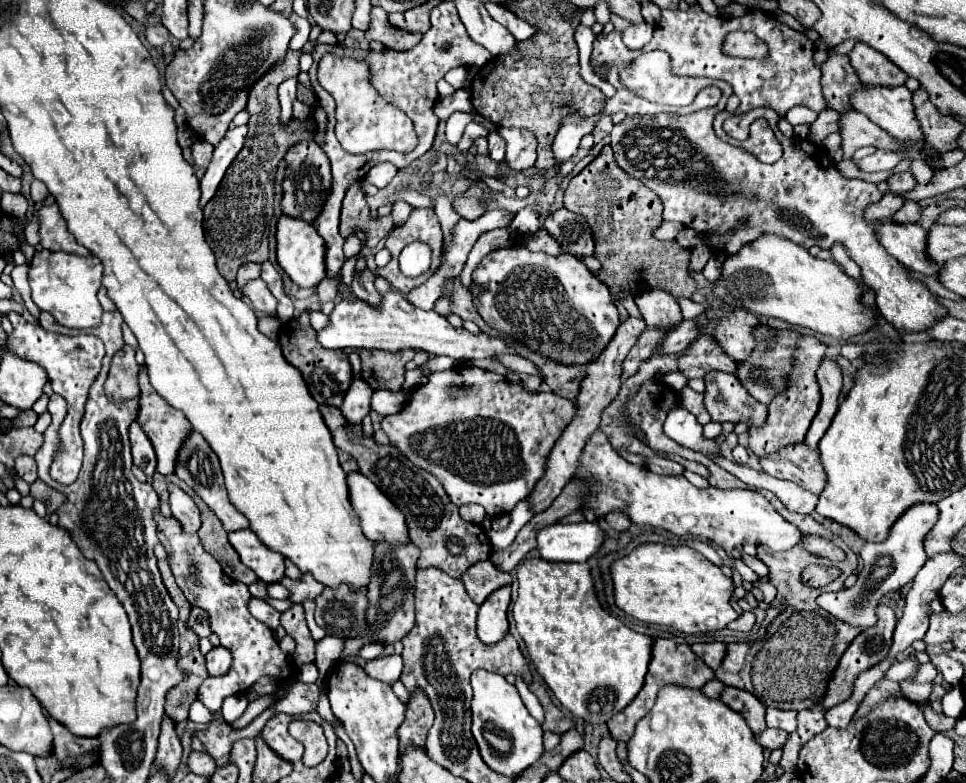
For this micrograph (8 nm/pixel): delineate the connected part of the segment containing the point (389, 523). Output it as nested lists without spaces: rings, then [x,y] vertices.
[[[362,473],[348,475],[350,499],[370,541],[406,545],[410,541],[404,513]]]

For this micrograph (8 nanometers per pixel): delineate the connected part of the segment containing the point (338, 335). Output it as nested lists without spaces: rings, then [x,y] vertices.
[[[398,291],[384,295],[384,303],[380,307],[372,307],[364,301],[340,301],[330,313],[330,321],[318,333],[318,343],[326,349],[384,349],[384,351],[402,351],[416,349],[432,355],[446,355],[452,359],[468,361],[468,359],[488,359],[502,353],[516,353],[502,337],[490,333],[472,335],[464,327],[456,329],[448,323],[444,315],[436,311],[424,311],[406,301],[406,297]]]

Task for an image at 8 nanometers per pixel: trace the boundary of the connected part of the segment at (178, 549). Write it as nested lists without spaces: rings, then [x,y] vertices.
[[[160,509],[154,511],[154,521],[158,525],[158,537],[168,553],[168,565],[172,569],[172,575],[174,575],[178,587],[182,589],[184,597],[188,599],[188,603],[192,607],[202,607],[206,611],[212,631],[220,637],[220,643],[226,649],[230,649],[230,653],[234,657],[232,667],[226,675],[208,677],[202,683],[202,687],[198,691],[198,699],[210,711],[220,711],[220,705],[228,695],[246,693],[260,677],[272,677],[278,683],[296,679],[296,667],[294,667],[292,659],[286,653],[282,653],[282,649],[278,647],[274,631],[250,615],[248,603],[250,603],[252,595],[250,595],[248,587],[244,583],[236,583],[236,581],[226,583],[224,581],[224,571],[222,571],[218,559],[212,557],[210,553],[206,553],[206,549],[200,543],[198,533],[192,533],[192,535],[184,533],[182,525],[174,517],[164,517],[160,513]]]

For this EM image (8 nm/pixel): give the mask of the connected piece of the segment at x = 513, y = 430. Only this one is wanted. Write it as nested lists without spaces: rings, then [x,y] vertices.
[[[456,367],[432,373],[430,381],[414,391],[400,413],[384,417],[382,429],[390,437],[390,443],[406,453],[414,465],[420,465],[440,479],[454,505],[460,507],[466,503],[478,503],[490,517],[498,517],[510,513],[516,503],[530,495],[536,481],[546,471],[552,447],[562,437],[566,425],[574,419],[574,413],[576,405],[552,391],[532,393],[504,375],[478,367]]]

